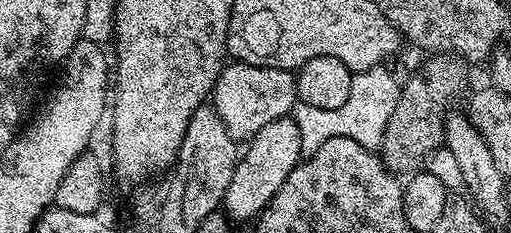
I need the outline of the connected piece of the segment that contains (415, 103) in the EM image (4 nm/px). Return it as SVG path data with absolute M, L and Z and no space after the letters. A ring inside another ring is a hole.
M435 53L431 59L408 83L399 89L397 109L385 125L385 137L381 148L381 158L390 171L396 173L415 173L431 158L433 152L440 150L445 143L447 102L463 91L467 83L468 64L454 53Z

